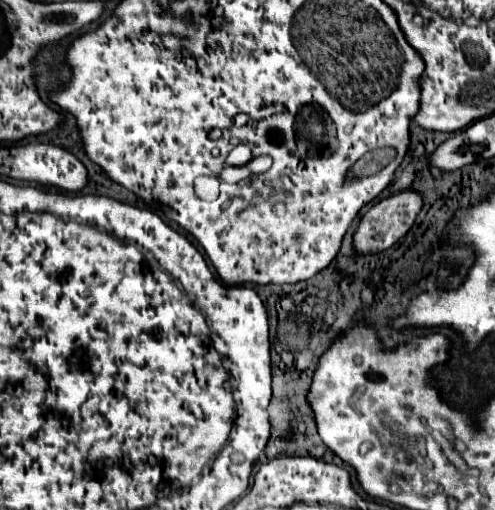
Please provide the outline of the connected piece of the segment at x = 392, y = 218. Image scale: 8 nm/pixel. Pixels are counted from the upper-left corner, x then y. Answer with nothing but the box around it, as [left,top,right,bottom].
[352,191,422,255]

